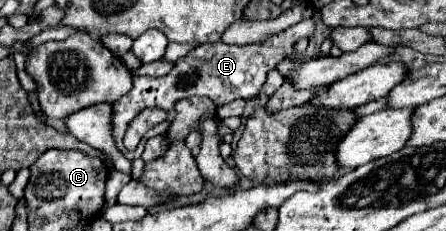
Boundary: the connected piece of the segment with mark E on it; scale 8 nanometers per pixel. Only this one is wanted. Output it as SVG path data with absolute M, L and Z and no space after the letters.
M306 19L306 21L300 21L300 23L296 23L294 27L282 31L282 33L270 35L270 37L266 37L266 41L260 41L260 43L254 43L254 45L226 45L222 41L204 43L204 45L192 49L190 53L186 53L184 57L180 57L174 63L174 69L166 77L158 77L156 79L156 77L134 75L134 87L130 89L130 93L126 93L124 97L120 97L114 103L112 125L114 125L114 141L118 145L118 151L124 157L128 157L130 161L142 157L146 141L156 137L156 135L164 135L168 131L168 127L170 127L170 119L166 123L160 123L154 129L150 129L144 135L144 139L140 141L138 149L132 151L132 153L122 143L130 121L146 107L160 107L160 109L168 111L170 117L174 117L172 115L174 113L174 101L180 101L184 97L196 95L196 85L206 85L206 97L210 97L216 105L226 105L226 103L230 103L230 101L238 98L248 100L255 97L259 94L261 87L266 81L266 73L270 69L274 69L282 59L292 55L294 43L298 39L312 37L312 31L314 31L314 21Z

